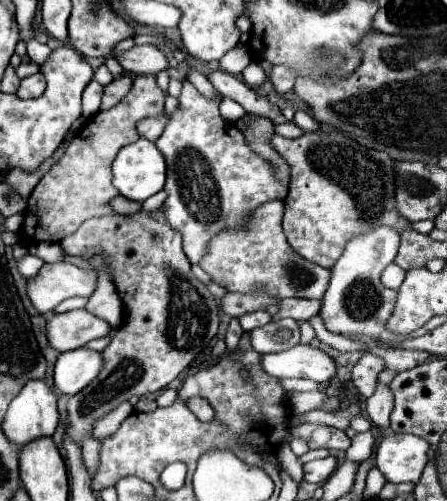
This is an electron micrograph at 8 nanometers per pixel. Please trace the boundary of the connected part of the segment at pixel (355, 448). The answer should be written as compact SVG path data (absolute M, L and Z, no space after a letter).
M371 432L357 434L351 442L351 448L345 452L345 460L347 462L359 462L359 456L371 456L373 444L375 444L375 440L373 440Z

